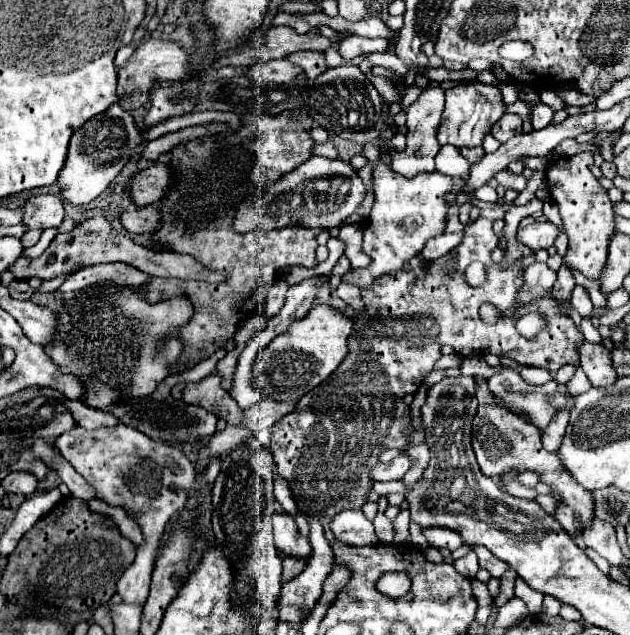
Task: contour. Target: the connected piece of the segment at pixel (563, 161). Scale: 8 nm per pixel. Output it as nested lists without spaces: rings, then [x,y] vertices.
[[[580,152],[570,158],[562,156],[554,160],[552,166],[546,170],[546,178],[548,178],[548,192],[560,208],[564,230],[568,234],[566,264],[584,274],[586,278],[598,280],[608,258],[610,236],[614,232],[614,222],[612,222],[614,210],[606,190],[598,184],[598,180],[590,172],[592,164],[594,160],[590,152]]]

